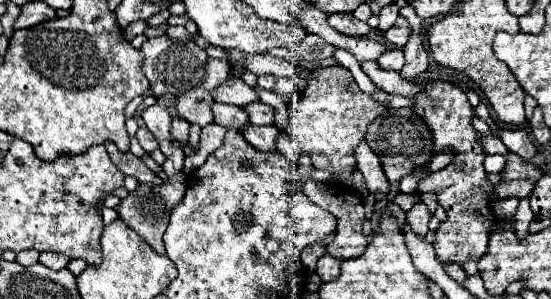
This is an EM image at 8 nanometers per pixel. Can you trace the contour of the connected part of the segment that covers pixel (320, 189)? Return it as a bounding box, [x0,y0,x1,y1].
[298,153,368,259]

